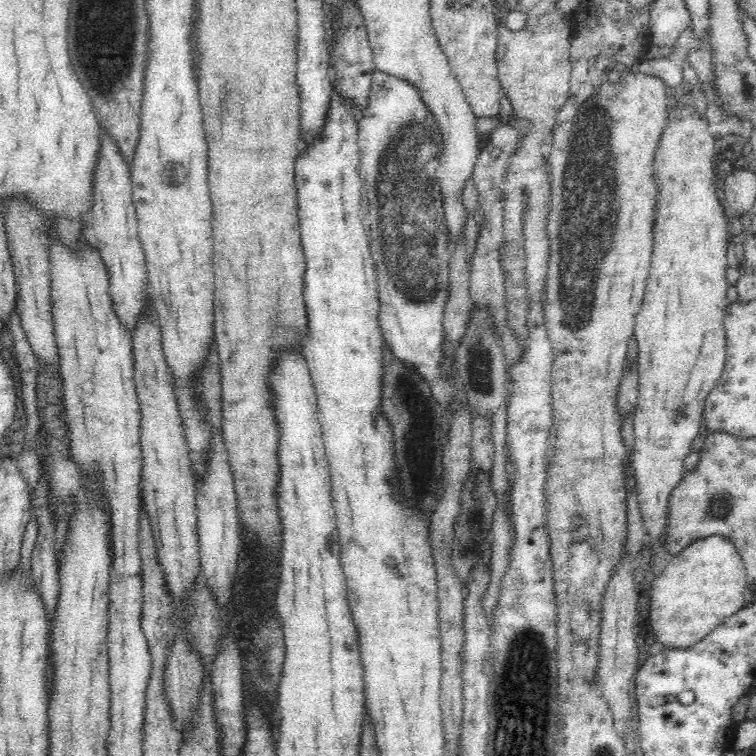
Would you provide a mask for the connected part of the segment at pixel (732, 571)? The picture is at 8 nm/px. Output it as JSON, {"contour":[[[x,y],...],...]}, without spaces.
{"contour":[[[724,536],[696,540],[676,556],[669,556],[664,570],[650,589],[649,619],[656,640],[668,648],[690,648],[712,632],[722,620],[745,607],[749,586],[745,564]]]}

